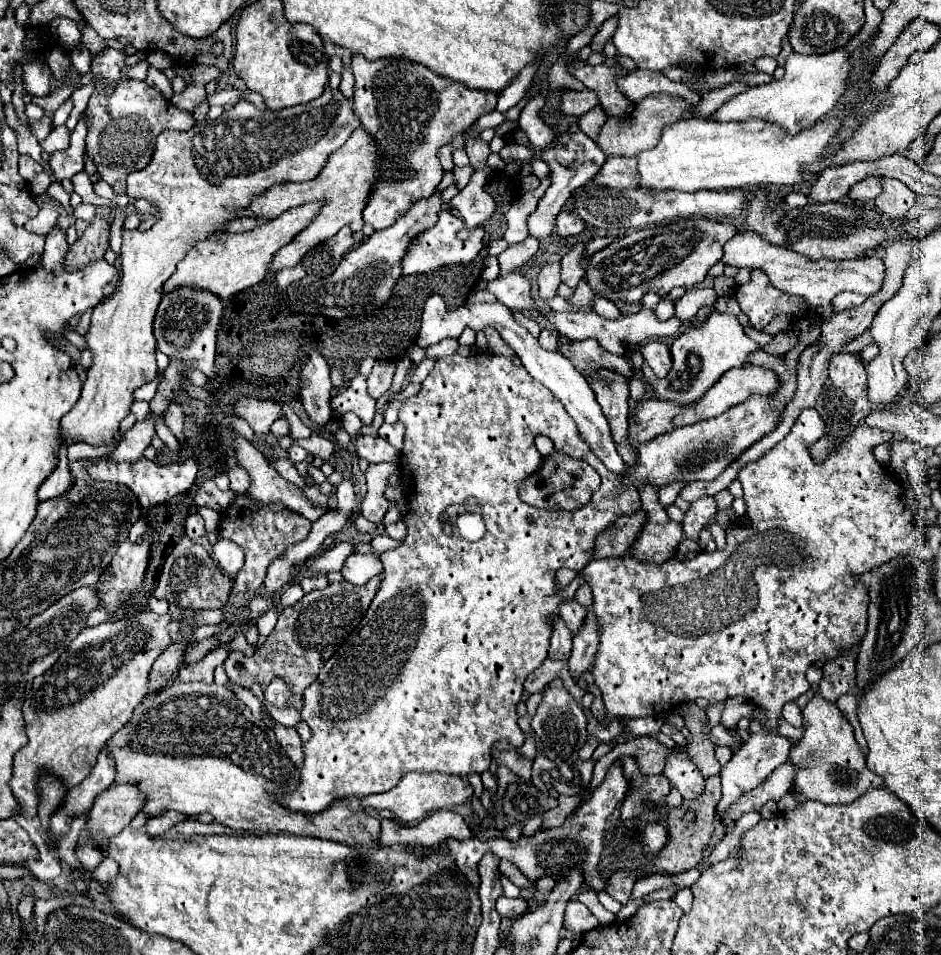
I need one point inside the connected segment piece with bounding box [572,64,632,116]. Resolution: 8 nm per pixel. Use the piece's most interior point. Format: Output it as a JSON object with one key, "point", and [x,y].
{"point":[598,79]}

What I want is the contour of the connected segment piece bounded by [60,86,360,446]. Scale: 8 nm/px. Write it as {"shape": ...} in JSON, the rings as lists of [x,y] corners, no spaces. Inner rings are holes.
{"shape":[[[326,86],[324,94],[322,94],[320,98],[316,98],[316,100],[312,100],[312,102],[306,102],[306,104],[300,104],[300,106],[282,108],[282,110],[276,110],[276,112],[272,112],[272,110],[260,112],[254,104],[242,100],[242,102],[234,104],[232,110],[222,112],[222,116],[218,116],[216,120],[204,120],[202,124],[196,124],[194,128],[190,128],[190,130],[186,130],[186,132],[164,130],[164,132],[158,136],[156,148],[154,148],[154,156],[152,156],[148,168],[142,168],[140,172],[132,172],[132,176],[128,176],[128,190],[126,190],[126,194],[132,196],[132,198],[146,198],[146,200],[150,200],[150,202],[156,202],[156,204],[160,206],[160,218],[158,218],[158,222],[156,222],[150,230],[146,230],[146,232],[140,232],[140,230],[124,230],[124,232],[122,232],[124,240],[122,240],[122,254],[120,254],[120,280],[118,280],[118,286],[116,286],[114,294],[110,294],[104,302],[100,302],[98,306],[94,306],[90,330],[88,330],[88,334],[84,336],[84,338],[86,338],[86,348],[92,352],[92,366],[90,366],[90,370],[88,370],[86,382],[82,384],[82,394],[80,394],[76,406],[74,406],[74,408],[62,418],[62,422],[60,422],[60,436],[62,436],[62,444],[64,444],[64,446],[70,446],[70,444],[74,444],[74,442],[78,442],[78,440],[82,440],[82,442],[86,442],[86,444],[90,444],[90,446],[104,446],[104,444],[112,442],[112,440],[114,440],[114,434],[120,432],[120,422],[130,414],[130,406],[132,406],[132,402],[134,402],[134,396],[132,396],[134,390],[140,388],[142,384],[146,384],[146,382],[150,382],[150,380],[156,378],[158,368],[156,368],[156,358],[154,358],[154,332],[152,332],[152,322],[154,322],[156,308],[158,308],[158,304],[160,304],[160,300],[162,300],[162,284],[172,276],[172,272],[176,270],[176,264],[186,256],[188,248],[190,248],[196,240],[202,240],[204,236],[216,232],[218,226],[220,226],[222,222],[228,222],[228,220],[232,220],[232,218],[236,218],[236,216],[244,216],[244,212],[246,212],[246,208],[248,208],[248,204],[250,204],[252,194],[264,192],[266,188],[270,188],[270,186],[276,184],[276,182],[286,182],[286,180],[290,180],[290,182],[304,182],[304,180],[316,178],[318,172],[322,170],[322,166],[324,166],[328,154],[334,152],[334,150],[338,150],[338,148],[350,138],[350,132],[356,130],[358,126],[360,126],[360,122],[358,122],[358,118],[356,118],[354,112],[352,112],[352,100],[346,100],[346,98],[340,94],[340,90],[330,90],[330,88]]]}

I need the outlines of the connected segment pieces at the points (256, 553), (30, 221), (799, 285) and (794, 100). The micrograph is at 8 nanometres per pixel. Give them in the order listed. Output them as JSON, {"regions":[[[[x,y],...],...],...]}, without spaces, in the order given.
{"regions":[[[[238,496],[222,512],[222,520],[218,526],[220,538],[234,540],[236,544],[240,544],[244,548],[244,554],[246,554],[246,564],[234,576],[232,590],[236,590],[236,592],[246,592],[248,588],[258,590],[264,582],[268,566],[278,556],[282,556],[292,544],[300,544],[300,540],[308,538],[308,532],[310,532],[310,520],[284,508],[282,504],[264,504],[264,502],[252,500],[250,496]]],[[[44,194],[44,204],[42,204],[38,216],[36,218],[28,218],[28,216],[20,216],[20,214],[12,214],[14,224],[24,226],[24,228],[28,228],[28,230],[32,230],[36,234],[48,234],[56,226],[56,220],[60,216],[58,210],[56,210],[56,204],[58,204],[56,198]]],[[[742,230],[728,244],[724,244],[724,256],[720,260],[724,266],[736,266],[736,268],[760,268],[768,274],[774,288],[778,288],[784,294],[798,294],[808,300],[812,306],[812,312],[826,320],[832,314],[832,298],[838,292],[858,292],[864,296],[872,296],[880,290],[884,282],[884,262],[880,258],[856,258],[856,260],[818,260],[810,262],[808,258],[792,252],[790,248],[772,248],[772,244],[764,244],[756,232]]],[[[844,48],[822,56],[802,56],[792,52],[786,60],[784,76],[780,80],[748,88],[746,92],[734,96],[712,114],[712,120],[744,122],[750,118],[760,118],[770,124],[780,124],[784,132],[788,132],[788,136],[794,136],[796,132],[802,132],[804,128],[812,126],[812,122],[818,122],[824,114],[828,114],[834,108],[834,104],[846,90],[848,70],[850,62],[848,52]]]]}

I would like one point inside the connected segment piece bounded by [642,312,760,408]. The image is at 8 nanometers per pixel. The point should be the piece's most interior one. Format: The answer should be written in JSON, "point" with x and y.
{"point":[700,355]}

